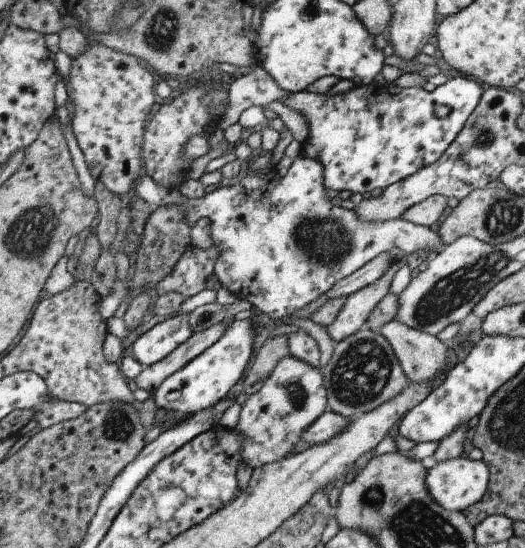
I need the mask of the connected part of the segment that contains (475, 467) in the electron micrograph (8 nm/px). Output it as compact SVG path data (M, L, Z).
M457 456L456 458L432 462L432 464L427 461L425 469L426 492L435 503L447 511L460 512L479 501L487 493L488 467L482 460L469 460Z

